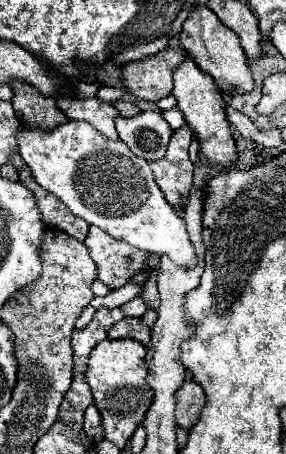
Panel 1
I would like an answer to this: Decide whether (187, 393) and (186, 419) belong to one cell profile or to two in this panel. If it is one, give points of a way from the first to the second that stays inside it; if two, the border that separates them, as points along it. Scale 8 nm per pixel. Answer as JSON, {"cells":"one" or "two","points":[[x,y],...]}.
{"cells":"one","points":[[184,406]]}

